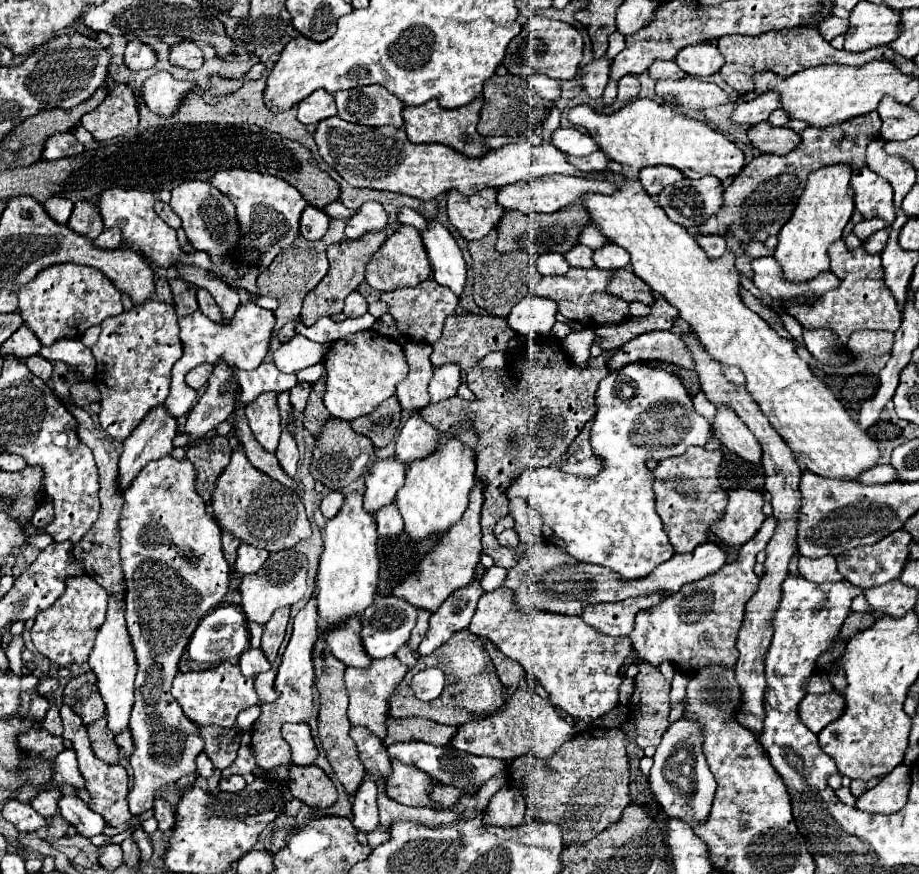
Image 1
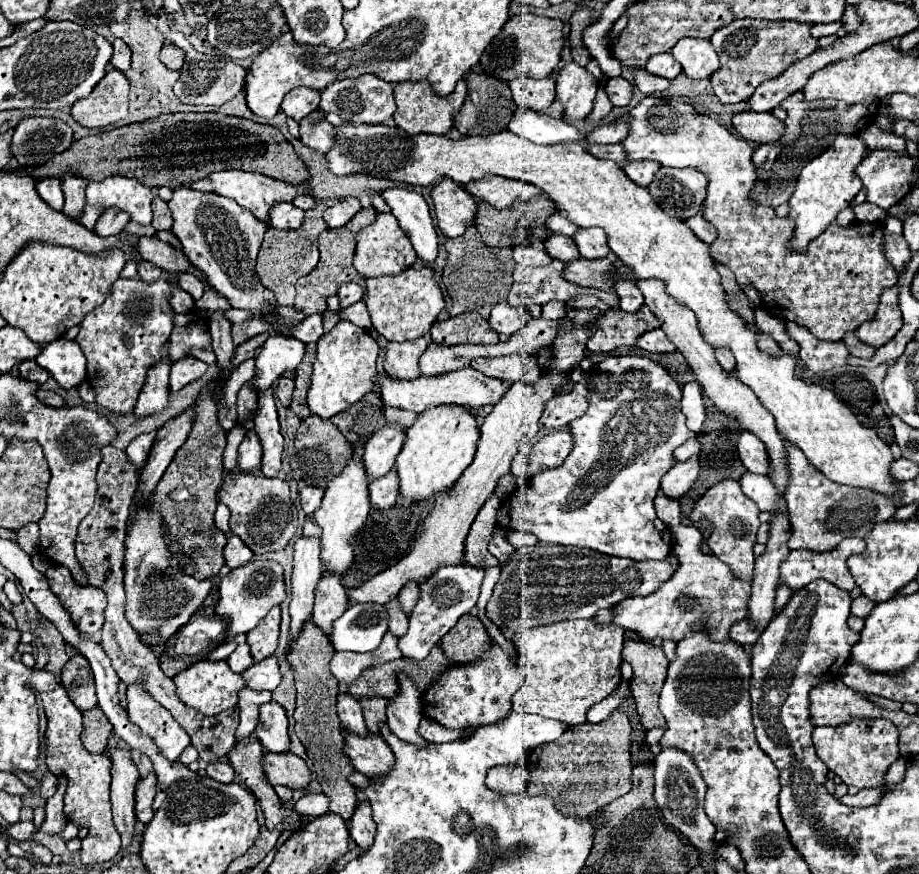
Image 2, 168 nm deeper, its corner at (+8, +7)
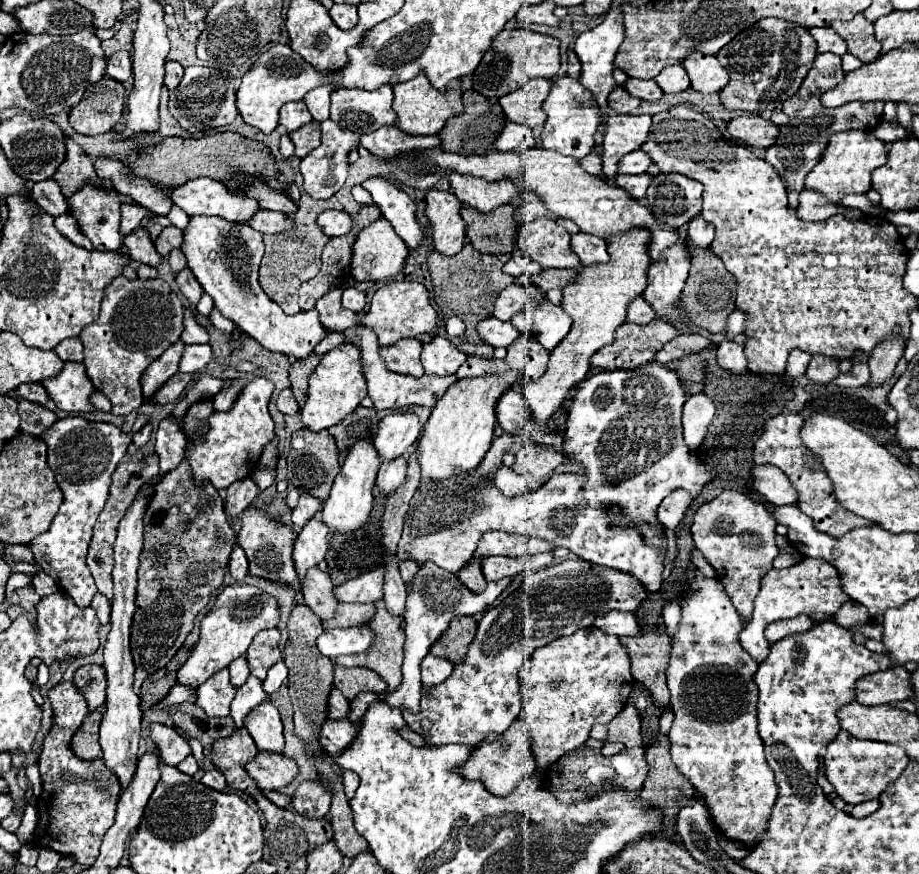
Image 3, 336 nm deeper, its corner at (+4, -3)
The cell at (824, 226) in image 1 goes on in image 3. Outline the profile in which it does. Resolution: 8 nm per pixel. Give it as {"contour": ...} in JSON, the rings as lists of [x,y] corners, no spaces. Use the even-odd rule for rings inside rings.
{"contour":[[[867,130],[839,132],[829,138],[827,150],[817,166],[807,174],[807,188],[825,194],[833,204],[837,204],[845,194],[865,194],[871,190],[871,172],[887,162],[887,144],[875,138]]]}

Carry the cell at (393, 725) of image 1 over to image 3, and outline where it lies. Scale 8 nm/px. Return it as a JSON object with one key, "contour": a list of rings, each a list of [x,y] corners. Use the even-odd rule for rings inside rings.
{"contour":[[[363,692],[363,694],[357,694],[355,700],[351,700],[351,714],[347,714],[347,718],[355,724],[359,724],[359,720],[363,718],[363,714],[367,712],[369,704],[371,702],[377,702],[379,696],[375,692]]]}

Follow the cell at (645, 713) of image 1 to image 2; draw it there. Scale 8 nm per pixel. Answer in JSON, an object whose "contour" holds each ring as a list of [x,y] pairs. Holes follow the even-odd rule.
{"contour":[[[627,640],[625,646],[623,646],[623,660],[627,660],[631,666],[633,666],[633,678],[629,682],[631,686],[631,696],[635,700],[635,706],[637,706],[637,714],[641,718],[641,726],[645,732],[649,732],[651,728],[655,726],[665,726],[665,720],[663,720],[663,714],[657,706],[659,702],[659,692],[663,688],[663,682],[665,682],[665,676],[667,676],[667,658],[663,654],[661,648],[655,648],[651,642],[643,642],[643,640]]]}

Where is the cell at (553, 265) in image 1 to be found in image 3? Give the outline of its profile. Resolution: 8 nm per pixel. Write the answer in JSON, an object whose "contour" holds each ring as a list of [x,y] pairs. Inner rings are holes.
{"contour":[[[521,250],[513,252],[513,258],[503,266],[503,272],[509,276],[523,276],[523,274],[539,274],[543,268],[531,262]]]}

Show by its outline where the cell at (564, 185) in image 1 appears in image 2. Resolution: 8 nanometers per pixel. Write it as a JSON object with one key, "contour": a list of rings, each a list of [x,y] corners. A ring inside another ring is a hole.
{"contour":[[[485,176],[481,180],[469,182],[465,190],[471,192],[475,198],[489,202],[495,208],[511,208],[517,200],[527,202],[543,194],[533,184],[527,184],[523,180],[503,178],[503,176]]]}

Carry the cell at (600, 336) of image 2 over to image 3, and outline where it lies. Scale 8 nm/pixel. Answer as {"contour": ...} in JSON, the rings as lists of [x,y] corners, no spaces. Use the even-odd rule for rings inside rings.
{"contour":[[[653,320],[653,322],[645,324],[645,326],[625,322],[625,324],[619,326],[617,338],[611,344],[603,346],[599,352],[595,352],[591,356],[591,360],[589,360],[589,364],[593,368],[599,368],[599,370],[631,370],[631,368],[639,368],[639,366],[651,362],[655,358],[655,352],[659,348],[663,348],[665,342],[673,340],[677,334],[679,334],[679,330],[673,328],[673,326],[667,326],[667,322],[663,322],[663,320]]]}

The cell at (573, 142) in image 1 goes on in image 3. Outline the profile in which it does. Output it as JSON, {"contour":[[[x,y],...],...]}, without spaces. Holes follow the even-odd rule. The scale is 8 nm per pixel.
{"contour":[[[507,122],[503,128],[505,130],[499,134],[499,138],[495,142],[495,150],[499,150],[499,152],[513,152],[513,150],[517,150],[523,144],[529,144],[529,148],[535,146],[533,132],[527,126]]]}

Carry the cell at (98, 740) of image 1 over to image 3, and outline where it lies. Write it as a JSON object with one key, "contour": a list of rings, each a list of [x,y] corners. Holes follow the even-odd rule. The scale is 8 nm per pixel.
{"contour":[[[91,712],[91,714],[87,714],[87,718],[81,724],[81,728],[71,738],[71,750],[75,752],[77,758],[95,760],[95,758],[101,756],[99,724],[101,724],[101,714]]]}

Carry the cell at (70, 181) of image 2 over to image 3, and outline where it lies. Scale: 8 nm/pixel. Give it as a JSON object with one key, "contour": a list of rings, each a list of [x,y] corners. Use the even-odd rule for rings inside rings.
{"contour":[[[67,136],[67,154],[63,164],[57,168],[57,172],[53,174],[53,178],[59,182],[61,192],[65,196],[71,196],[75,190],[79,190],[83,184],[87,182],[95,182],[95,184],[103,184],[103,180],[99,180],[95,176],[93,170],[93,160],[85,154],[85,150],[75,144],[69,136]]]}

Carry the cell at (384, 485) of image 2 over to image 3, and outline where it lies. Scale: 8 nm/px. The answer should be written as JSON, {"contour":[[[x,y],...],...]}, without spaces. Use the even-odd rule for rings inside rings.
{"contour":[[[403,456],[395,458],[395,462],[383,462],[377,474],[377,488],[383,494],[391,494],[395,488],[403,484],[405,472],[407,472],[407,460]]]}

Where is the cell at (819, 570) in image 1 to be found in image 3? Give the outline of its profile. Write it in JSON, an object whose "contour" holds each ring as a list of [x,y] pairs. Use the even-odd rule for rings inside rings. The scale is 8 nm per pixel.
{"contour":[[[805,558],[797,566],[785,568],[785,570],[769,570],[767,576],[761,580],[761,590],[755,598],[755,610],[753,610],[753,620],[745,624],[745,628],[739,634],[741,646],[749,652],[749,656],[761,664],[767,654],[769,654],[769,642],[763,634],[765,626],[783,620],[783,618],[795,618],[799,614],[807,614],[811,618],[821,618],[821,616],[833,616],[839,606],[843,606],[849,600],[849,596],[841,588],[841,578],[835,570],[825,560],[819,558]]]}

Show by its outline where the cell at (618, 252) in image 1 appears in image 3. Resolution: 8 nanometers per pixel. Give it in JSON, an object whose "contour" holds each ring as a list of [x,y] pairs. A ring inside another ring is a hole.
{"contour":[[[579,232],[571,238],[571,248],[573,252],[581,258],[581,264],[591,264],[591,262],[607,262],[607,242],[603,238],[595,238],[587,232]]]}

